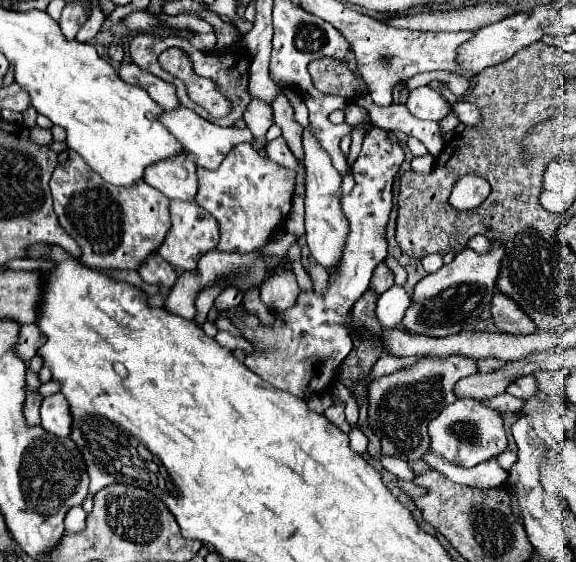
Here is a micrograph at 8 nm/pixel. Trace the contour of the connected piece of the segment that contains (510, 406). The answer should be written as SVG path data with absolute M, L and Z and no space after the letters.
M509 393L491 397L491 399L483 399L481 403L489 409L499 411L499 413L517 413L517 415L523 415L523 407L525 407L525 401L521 401Z

